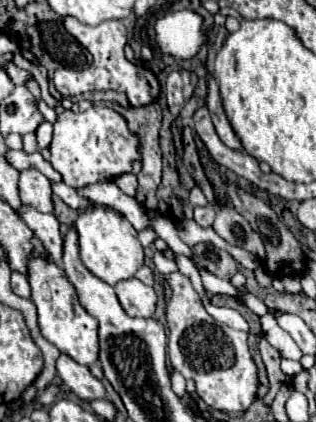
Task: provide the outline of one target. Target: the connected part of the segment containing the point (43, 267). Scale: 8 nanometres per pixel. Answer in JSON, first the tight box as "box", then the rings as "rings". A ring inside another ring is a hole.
{"box":[27,256,99,364],"rings":[[[31,256],[27,260],[27,280],[31,284],[31,300],[37,306],[39,330],[41,334],[55,344],[63,354],[71,356],[79,364],[93,364],[99,354],[99,340],[97,340],[97,320],[87,314],[87,310],[79,304],[79,296],[73,284],[67,280],[65,272],[55,264],[39,256]]]}

